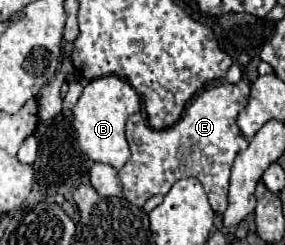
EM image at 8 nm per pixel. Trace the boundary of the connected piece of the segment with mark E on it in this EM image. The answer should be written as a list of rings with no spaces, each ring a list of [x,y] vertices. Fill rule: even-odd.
[[[246,76],[238,84],[222,82],[214,88],[208,86],[188,102],[182,118],[164,130],[150,128],[142,112],[132,114],[126,122],[126,140],[130,144],[132,158],[118,172],[124,186],[124,198],[142,208],[154,194],[166,194],[174,182],[192,176],[204,186],[212,210],[222,214],[228,208],[232,162],[240,150],[248,148],[248,142],[236,124],[238,112],[248,104],[248,94],[250,80]]]

